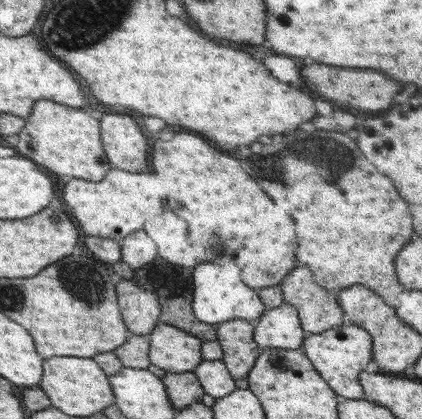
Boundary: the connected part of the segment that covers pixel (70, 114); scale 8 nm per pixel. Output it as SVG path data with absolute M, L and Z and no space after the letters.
M51 100L36 101L19 137L16 150L22 157L55 173L55 177L101 182L114 168L99 137L99 121L87 115L86 109L73 109Z

